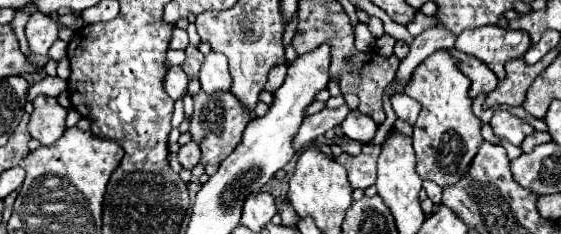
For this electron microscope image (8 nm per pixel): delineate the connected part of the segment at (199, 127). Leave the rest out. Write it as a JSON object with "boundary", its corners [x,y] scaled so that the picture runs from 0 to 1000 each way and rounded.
{"boundary":[[[367,393],[346,410],[346,504],[339,521],[339,573],[360,641],[360,709],[367,744],[383,744],[396,684],[428,615],[442,513],[446,504],[439,496],[439,479],[431,479],[431,453],[417,427],[417,402],[410,393],[403,393],[403,410],[374,410]]]}

